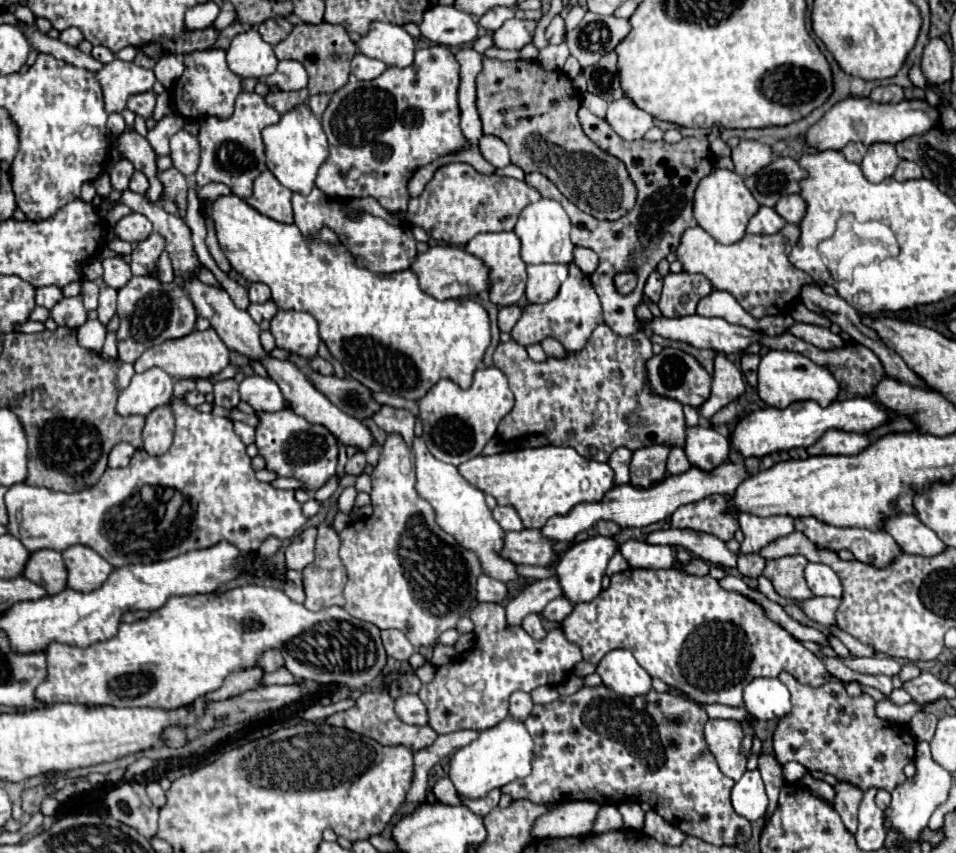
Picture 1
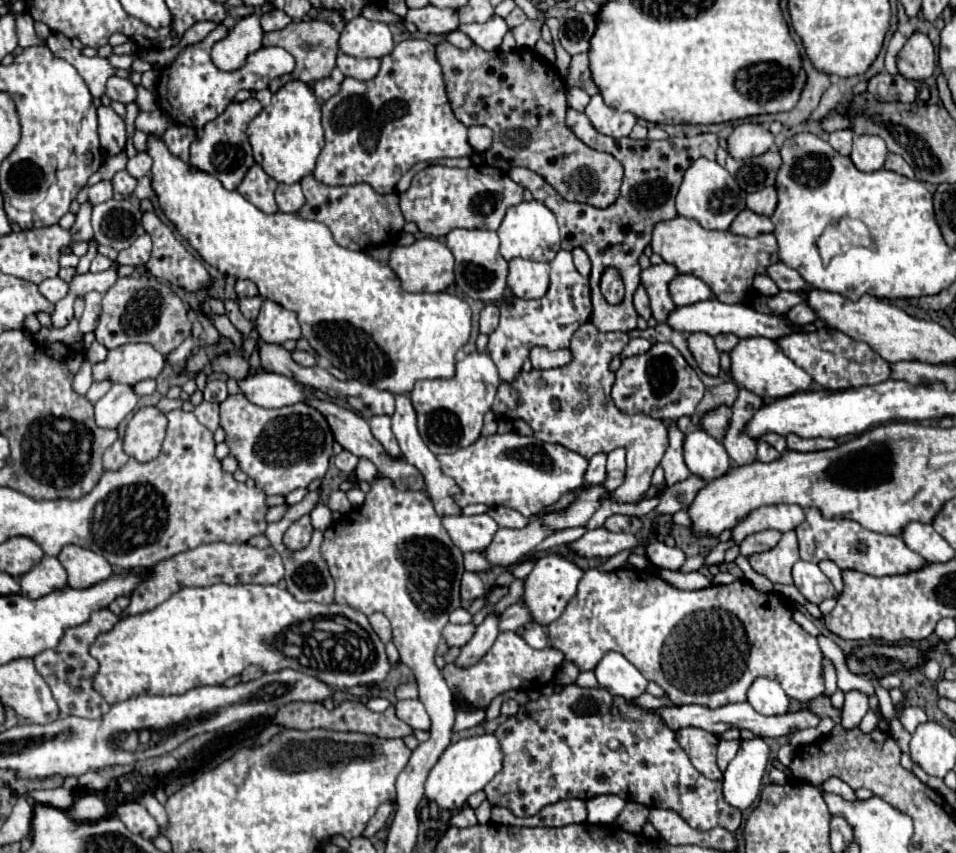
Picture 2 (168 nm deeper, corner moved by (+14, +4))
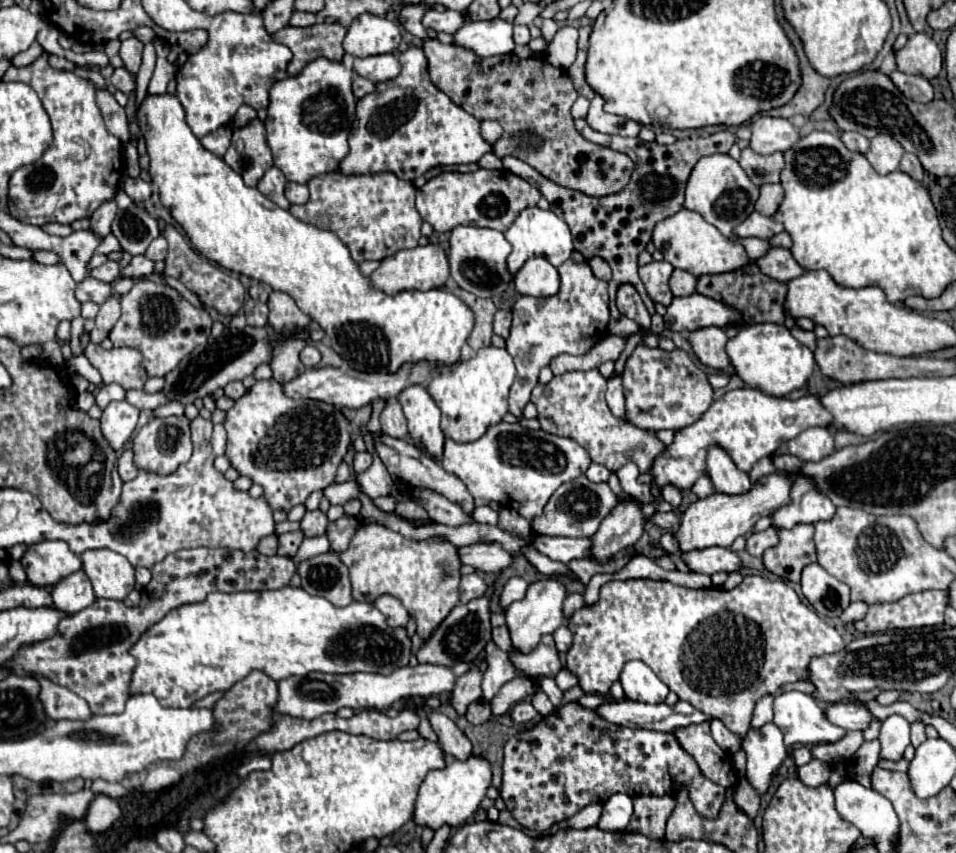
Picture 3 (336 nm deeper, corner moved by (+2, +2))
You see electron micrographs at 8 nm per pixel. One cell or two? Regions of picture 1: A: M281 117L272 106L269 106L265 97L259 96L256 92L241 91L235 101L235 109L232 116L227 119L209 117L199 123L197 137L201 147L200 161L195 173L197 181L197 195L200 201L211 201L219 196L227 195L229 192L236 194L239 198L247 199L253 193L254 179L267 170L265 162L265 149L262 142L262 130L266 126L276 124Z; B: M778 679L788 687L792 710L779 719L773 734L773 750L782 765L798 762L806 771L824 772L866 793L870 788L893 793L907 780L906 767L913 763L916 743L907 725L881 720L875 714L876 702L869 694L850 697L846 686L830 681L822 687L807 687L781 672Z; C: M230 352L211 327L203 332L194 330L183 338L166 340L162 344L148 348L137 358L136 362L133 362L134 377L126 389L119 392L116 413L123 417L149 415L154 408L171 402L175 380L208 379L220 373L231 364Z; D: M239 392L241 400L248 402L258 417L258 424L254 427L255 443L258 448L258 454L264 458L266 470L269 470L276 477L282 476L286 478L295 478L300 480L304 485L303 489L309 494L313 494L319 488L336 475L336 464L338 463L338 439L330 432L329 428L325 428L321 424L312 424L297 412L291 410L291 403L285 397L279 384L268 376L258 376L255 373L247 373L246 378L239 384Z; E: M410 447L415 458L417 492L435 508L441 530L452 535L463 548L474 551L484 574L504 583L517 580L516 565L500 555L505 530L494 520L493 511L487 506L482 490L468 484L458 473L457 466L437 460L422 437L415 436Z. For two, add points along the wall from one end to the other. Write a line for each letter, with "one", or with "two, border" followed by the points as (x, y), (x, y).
A: two, border (198, 188), (206, 183), (220, 182), (230, 191)
B: one
C: two, border (135, 373), (155, 366), (163, 370), (173, 381)
D: two, border (290, 407), (288, 406), (278, 411), (259, 410), (255, 412)
E: one

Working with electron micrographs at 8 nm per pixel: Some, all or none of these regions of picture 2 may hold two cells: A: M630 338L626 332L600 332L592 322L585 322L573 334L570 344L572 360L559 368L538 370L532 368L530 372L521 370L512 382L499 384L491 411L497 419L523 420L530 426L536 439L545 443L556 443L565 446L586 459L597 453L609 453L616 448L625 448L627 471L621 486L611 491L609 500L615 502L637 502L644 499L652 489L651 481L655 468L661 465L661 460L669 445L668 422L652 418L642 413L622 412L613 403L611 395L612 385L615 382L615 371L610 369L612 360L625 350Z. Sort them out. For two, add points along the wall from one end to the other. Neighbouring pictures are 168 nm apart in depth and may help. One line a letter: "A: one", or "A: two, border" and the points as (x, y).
A: one

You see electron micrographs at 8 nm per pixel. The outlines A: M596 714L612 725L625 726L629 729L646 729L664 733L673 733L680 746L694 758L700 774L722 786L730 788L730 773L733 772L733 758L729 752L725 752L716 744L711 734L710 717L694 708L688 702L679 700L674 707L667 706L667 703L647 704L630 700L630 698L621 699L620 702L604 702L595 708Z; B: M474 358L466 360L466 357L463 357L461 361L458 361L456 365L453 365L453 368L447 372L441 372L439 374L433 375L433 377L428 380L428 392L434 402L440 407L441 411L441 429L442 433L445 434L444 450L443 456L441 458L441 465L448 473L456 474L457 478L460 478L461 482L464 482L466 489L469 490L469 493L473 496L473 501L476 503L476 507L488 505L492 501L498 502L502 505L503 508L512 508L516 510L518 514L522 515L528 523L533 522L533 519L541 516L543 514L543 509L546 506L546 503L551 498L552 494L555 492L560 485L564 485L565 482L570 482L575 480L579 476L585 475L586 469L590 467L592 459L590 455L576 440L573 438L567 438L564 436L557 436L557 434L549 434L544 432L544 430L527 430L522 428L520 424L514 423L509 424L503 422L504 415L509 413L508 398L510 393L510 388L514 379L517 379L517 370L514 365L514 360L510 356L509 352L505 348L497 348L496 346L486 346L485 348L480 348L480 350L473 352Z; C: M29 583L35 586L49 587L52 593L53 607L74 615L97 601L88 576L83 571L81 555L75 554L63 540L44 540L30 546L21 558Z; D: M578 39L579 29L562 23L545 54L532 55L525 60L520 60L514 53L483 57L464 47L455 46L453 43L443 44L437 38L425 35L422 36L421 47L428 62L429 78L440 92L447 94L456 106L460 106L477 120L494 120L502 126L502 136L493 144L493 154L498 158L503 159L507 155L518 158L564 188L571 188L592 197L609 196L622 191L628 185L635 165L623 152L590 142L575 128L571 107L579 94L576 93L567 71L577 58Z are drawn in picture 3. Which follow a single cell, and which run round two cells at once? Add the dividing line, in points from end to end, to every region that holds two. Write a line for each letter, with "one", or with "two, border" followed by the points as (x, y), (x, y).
A: two, border (709, 721), (700, 721), (681, 728), (675, 728), (673, 732)
B: two, border (502, 421), (490, 425), (473, 441), (460, 443), (445, 437)
C: two, border (82, 570), (79, 569), (69, 573), (50, 588)
D: two, border (543, 54), (550, 63), (566, 71)

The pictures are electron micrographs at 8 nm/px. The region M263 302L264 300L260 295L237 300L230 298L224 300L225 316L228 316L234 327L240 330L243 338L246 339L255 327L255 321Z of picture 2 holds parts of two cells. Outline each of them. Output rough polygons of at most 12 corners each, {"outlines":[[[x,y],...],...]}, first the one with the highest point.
{"outlines":[[[259,295],[237,299],[245,319],[256,321],[264,300]],[[237,300],[223,302],[225,316],[247,338],[255,321],[245,319]]]}

